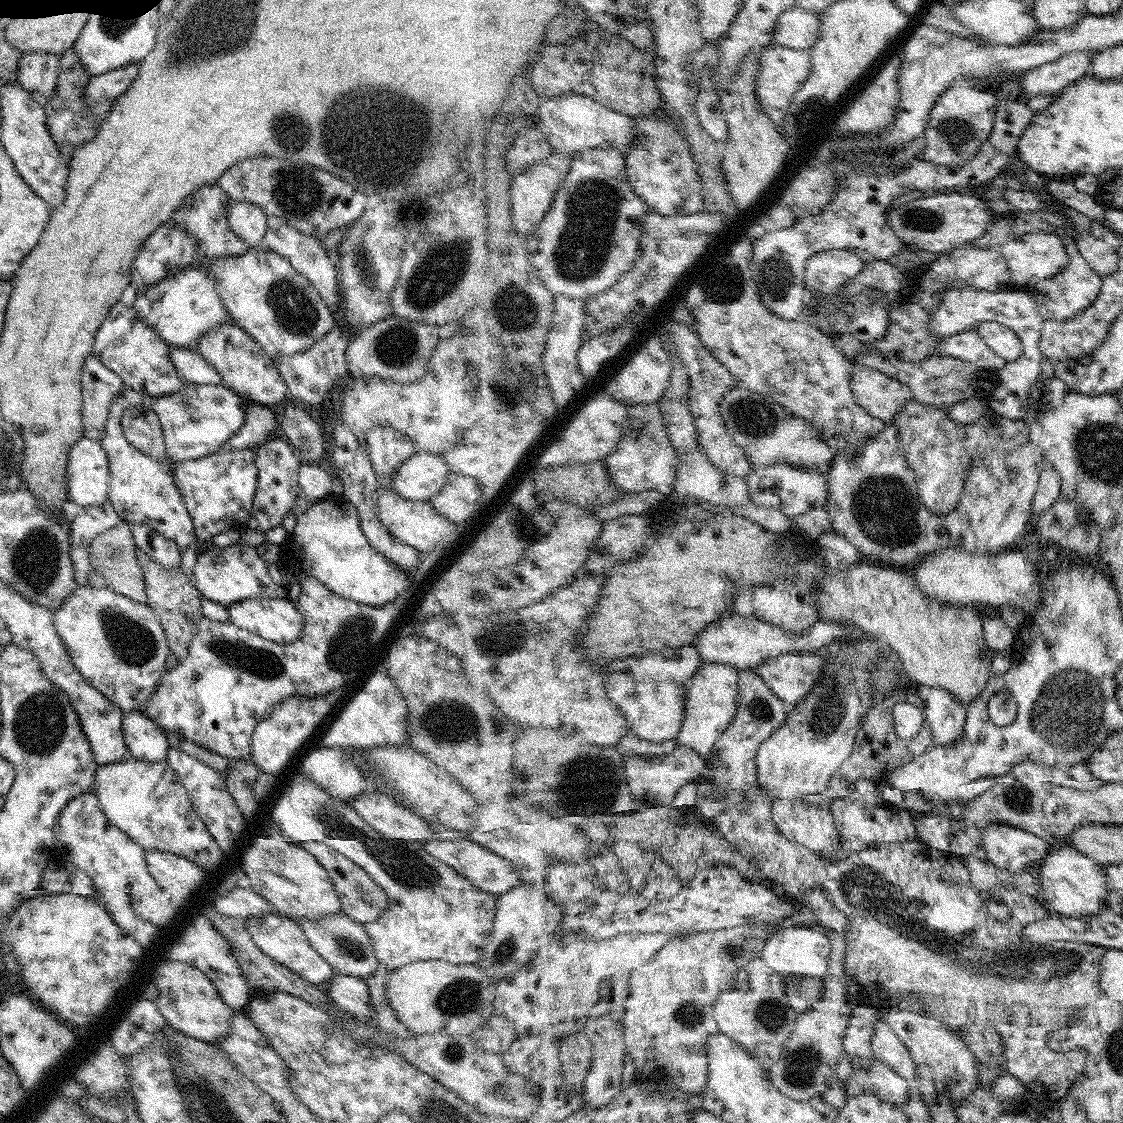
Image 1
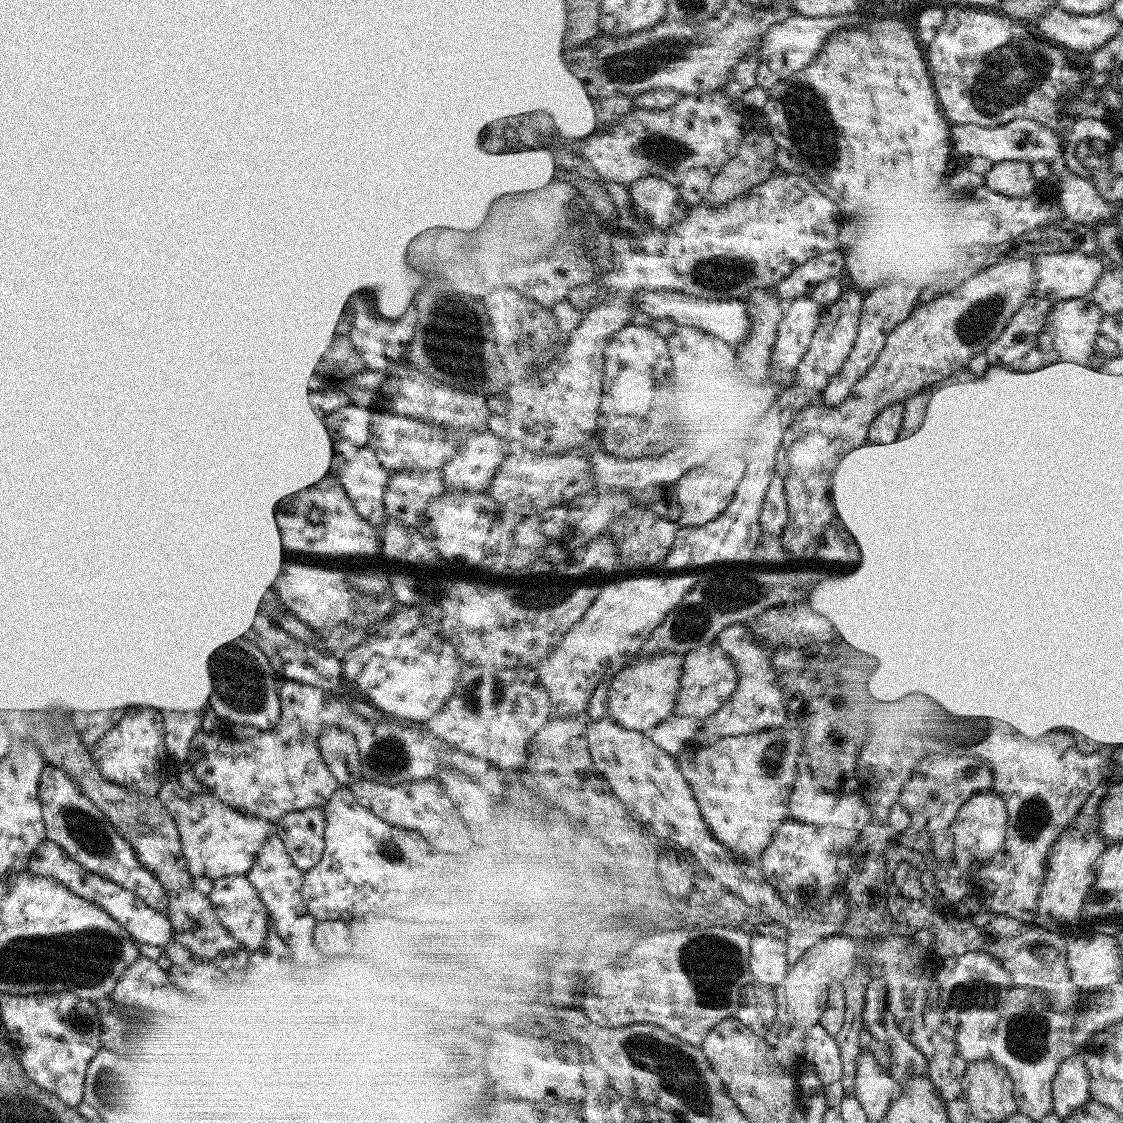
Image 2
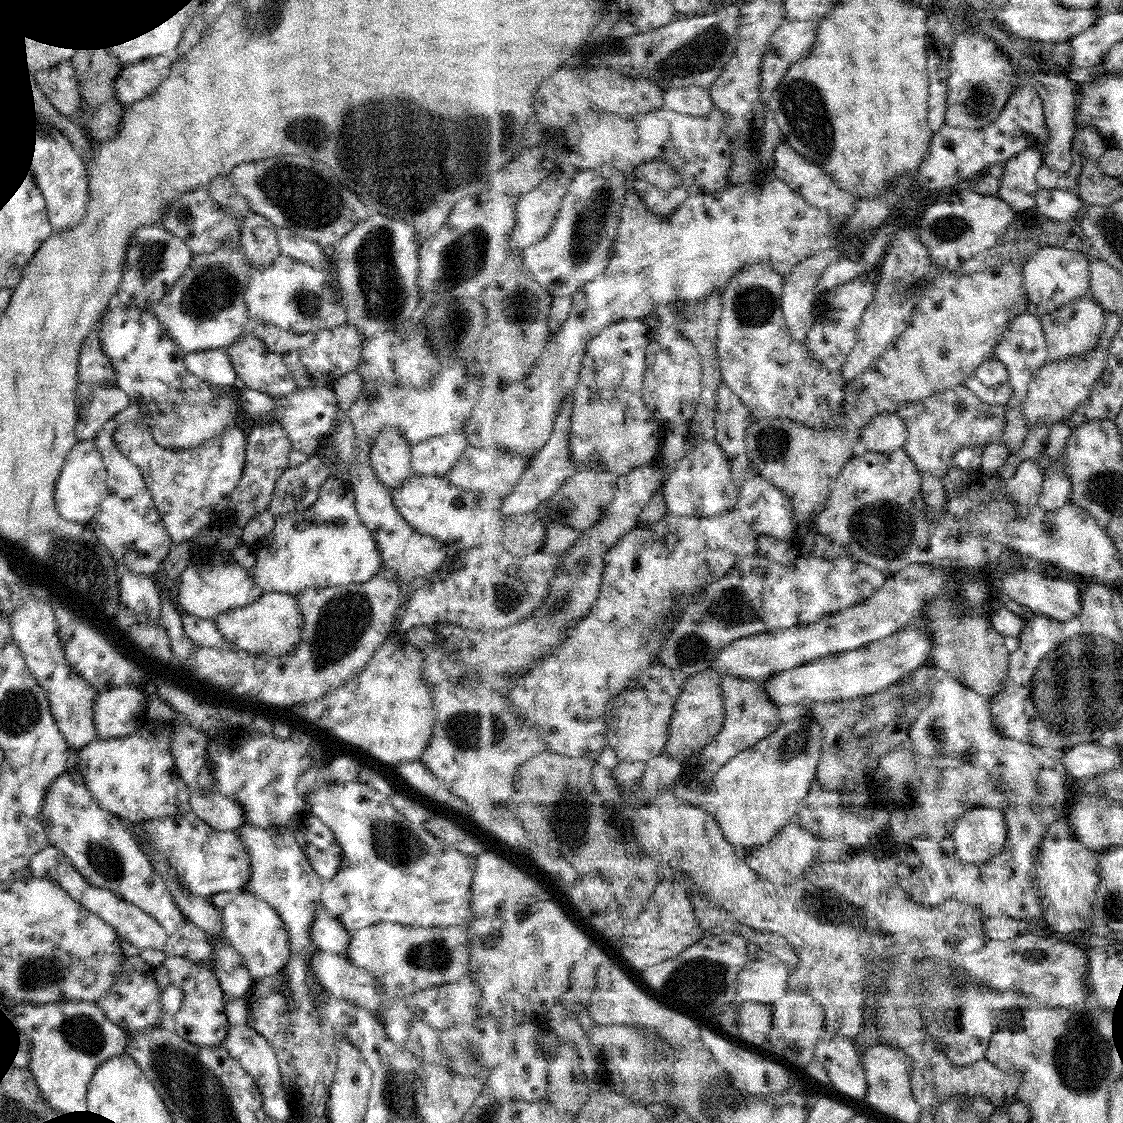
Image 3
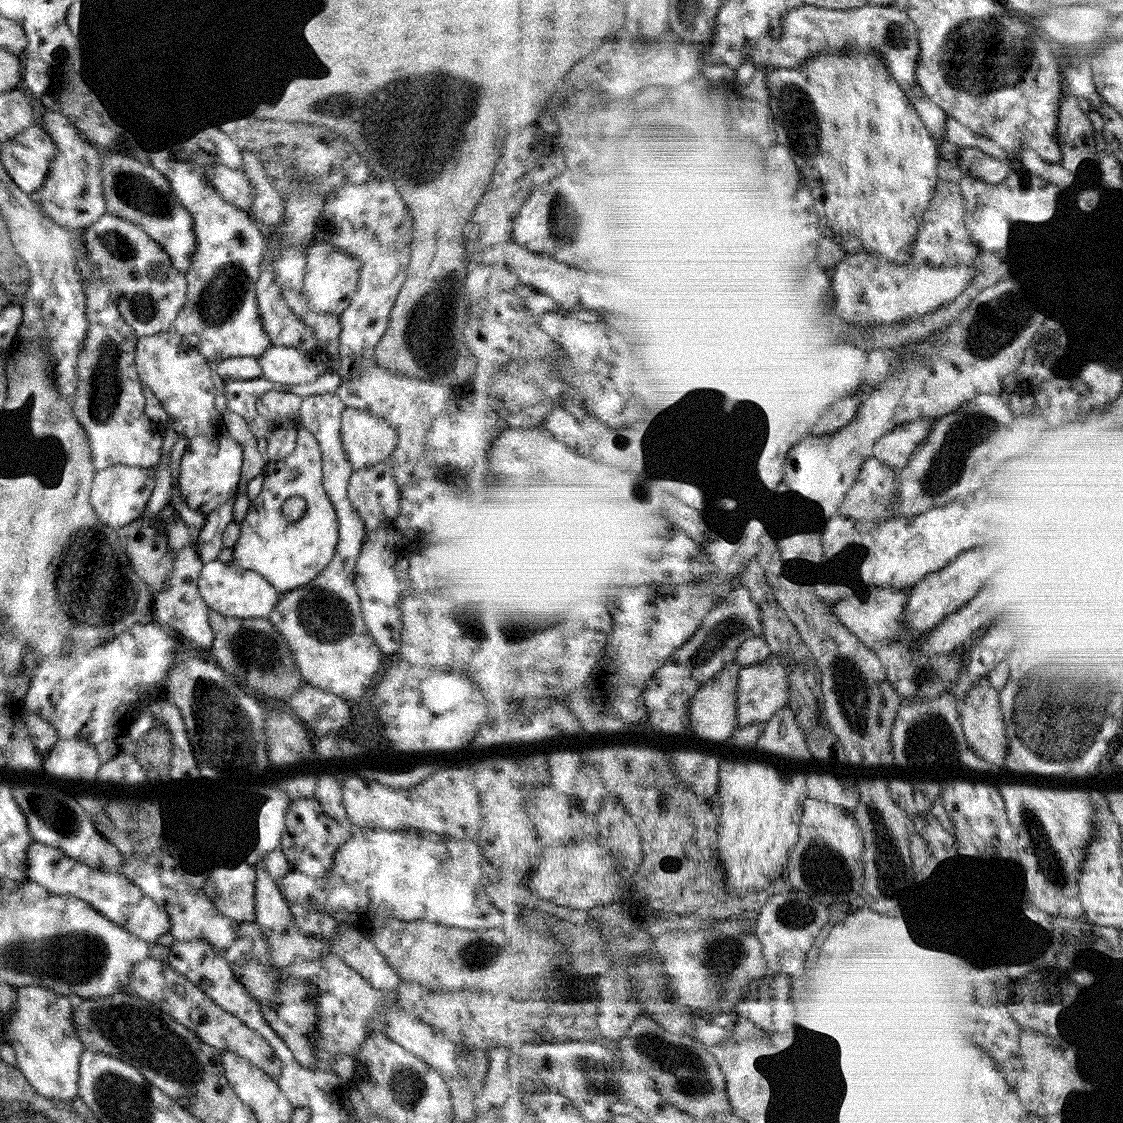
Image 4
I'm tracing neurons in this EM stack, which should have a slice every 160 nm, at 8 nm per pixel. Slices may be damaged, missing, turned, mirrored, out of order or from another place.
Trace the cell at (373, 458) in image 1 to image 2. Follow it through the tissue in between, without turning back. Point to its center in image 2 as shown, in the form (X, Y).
(407, 494)

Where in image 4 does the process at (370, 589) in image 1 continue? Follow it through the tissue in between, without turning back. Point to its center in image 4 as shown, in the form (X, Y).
(291, 555)

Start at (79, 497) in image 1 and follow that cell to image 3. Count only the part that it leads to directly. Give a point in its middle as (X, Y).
(80, 489)

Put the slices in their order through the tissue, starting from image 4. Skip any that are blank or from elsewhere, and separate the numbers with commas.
4, 2, 3, 1

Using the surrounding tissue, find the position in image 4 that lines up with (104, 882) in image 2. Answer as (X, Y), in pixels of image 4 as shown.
(91, 879)

